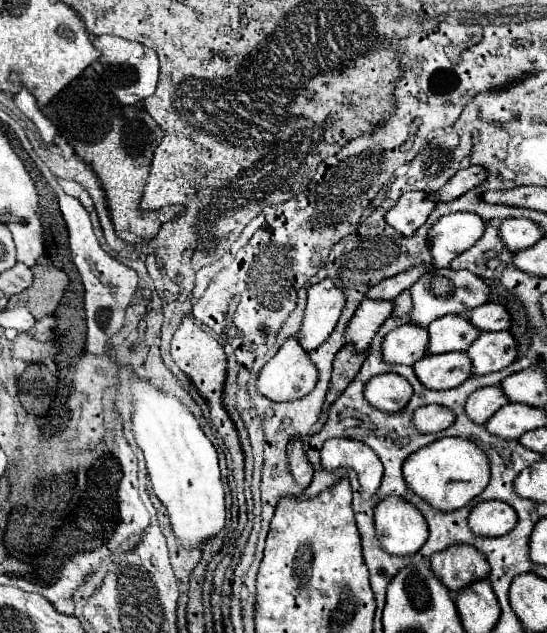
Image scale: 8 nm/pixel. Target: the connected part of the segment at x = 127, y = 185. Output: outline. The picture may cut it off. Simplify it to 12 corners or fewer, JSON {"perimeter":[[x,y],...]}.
{"perimeter":[[122,111],[102,143],[72,149],[102,181],[116,235],[148,243],[182,205],[140,209],[152,163],[122,151]]}

